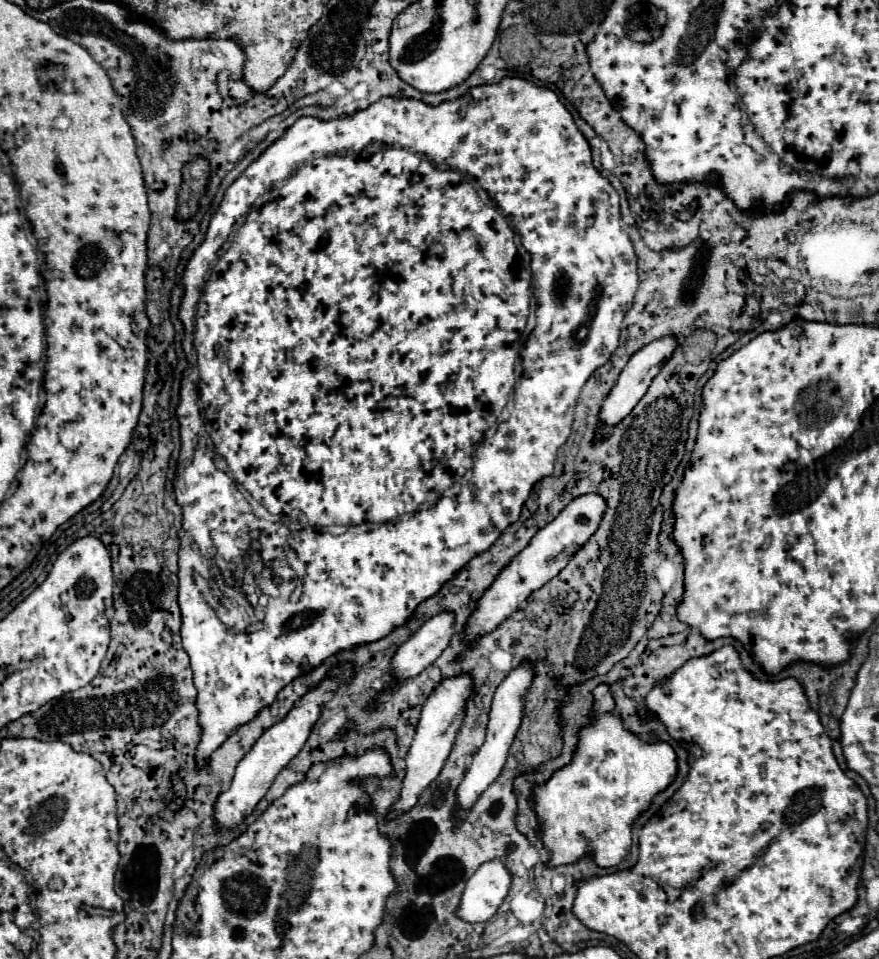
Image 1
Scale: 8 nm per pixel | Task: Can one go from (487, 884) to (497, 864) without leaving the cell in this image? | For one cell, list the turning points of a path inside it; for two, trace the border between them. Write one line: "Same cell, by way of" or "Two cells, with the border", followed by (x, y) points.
Same cell, by way of (485, 883)

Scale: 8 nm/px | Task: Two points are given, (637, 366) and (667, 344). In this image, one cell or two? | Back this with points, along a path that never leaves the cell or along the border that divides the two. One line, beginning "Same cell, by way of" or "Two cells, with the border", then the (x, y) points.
Same cell, by way of (652, 358)

